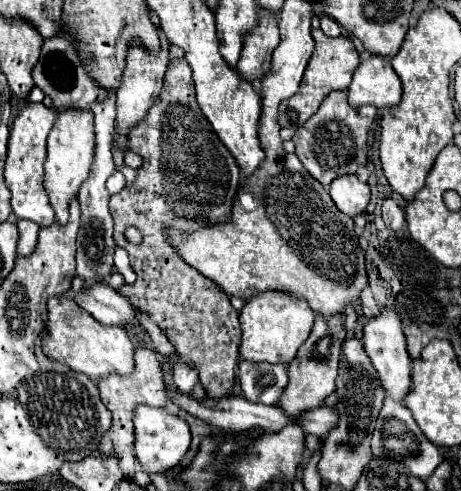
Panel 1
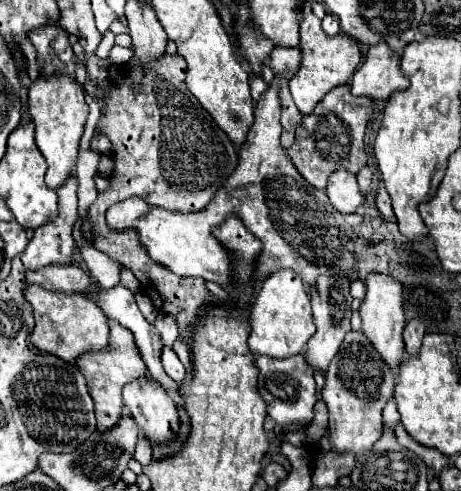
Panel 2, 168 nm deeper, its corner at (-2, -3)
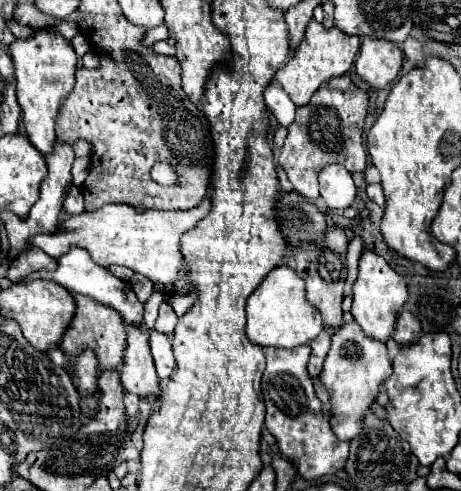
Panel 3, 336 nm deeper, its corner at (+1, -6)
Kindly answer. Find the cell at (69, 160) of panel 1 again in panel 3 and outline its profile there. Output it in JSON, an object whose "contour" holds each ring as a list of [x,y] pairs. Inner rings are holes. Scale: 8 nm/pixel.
{"contour":[[[41,31],[41,35],[35,35],[33,39],[27,39],[27,41],[15,41],[9,47],[9,55],[15,65],[17,101],[23,109],[23,123],[25,123],[29,141],[39,153],[47,157],[49,153],[53,153],[53,145],[57,141],[55,125],[57,125],[59,109],[75,87],[77,55],[69,41],[49,31]]]}

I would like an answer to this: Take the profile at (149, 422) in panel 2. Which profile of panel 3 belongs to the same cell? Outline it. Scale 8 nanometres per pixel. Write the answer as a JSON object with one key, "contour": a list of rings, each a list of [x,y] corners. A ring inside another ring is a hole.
{"contour":[[[145,327],[127,331],[127,351],[121,367],[121,385],[139,399],[155,399],[161,393],[159,377],[149,351],[149,333]]]}

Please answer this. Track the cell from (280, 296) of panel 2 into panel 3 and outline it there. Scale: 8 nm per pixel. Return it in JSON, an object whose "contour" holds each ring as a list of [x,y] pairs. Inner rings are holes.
{"contour":[[[289,265],[275,267],[247,299],[247,337],[259,347],[293,349],[311,343],[321,331],[321,315],[305,299],[305,281]]]}

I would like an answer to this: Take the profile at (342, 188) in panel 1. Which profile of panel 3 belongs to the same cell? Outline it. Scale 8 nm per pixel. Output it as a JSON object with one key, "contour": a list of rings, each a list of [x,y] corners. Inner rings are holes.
{"contour":[[[329,165],[319,175],[321,197],[331,209],[347,209],[357,197],[357,187],[351,173],[341,165]]]}

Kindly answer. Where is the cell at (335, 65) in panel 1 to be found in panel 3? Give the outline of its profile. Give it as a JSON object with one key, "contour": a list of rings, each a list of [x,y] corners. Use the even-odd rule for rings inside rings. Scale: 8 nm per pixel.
{"contour":[[[315,19],[309,21],[309,27],[305,31],[305,39],[301,41],[301,47],[297,49],[297,59],[293,59],[293,63],[285,63],[277,75],[275,81],[285,89],[285,93],[291,97],[291,101],[301,107],[307,105],[311,95],[329,79],[345,75],[355,61],[355,55],[359,51],[359,43],[361,39],[355,35],[345,35],[343,31],[339,31],[337,27],[333,29],[325,29],[321,23],[317,23]]]}

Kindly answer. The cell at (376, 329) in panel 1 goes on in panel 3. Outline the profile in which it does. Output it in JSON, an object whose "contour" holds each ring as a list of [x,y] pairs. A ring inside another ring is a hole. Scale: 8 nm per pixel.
{"contour":[[[365,251],[359,259],[359,277],[353,285],[353,307],[351,307],[351,315],[361,325],[361,329],[369,337],[387,343],[395,329],[397,311],[401,311],[405,299],[407,299],[405,279],[395,269],[391,269],[383,257],[375,255],[373,251]]]}

